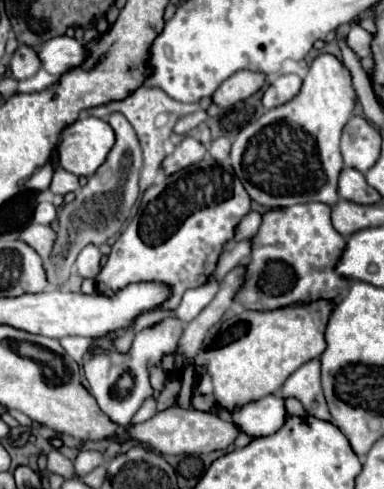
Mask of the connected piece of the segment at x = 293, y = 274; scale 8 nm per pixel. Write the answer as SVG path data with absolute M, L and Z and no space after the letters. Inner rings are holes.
M299 203L295 207L265 211L259 231L251 237L251 257L245 263L243 285L235 295L235 303L241 303L245 309L251 311L273 311L295 303L311 303L319 299L335 303L349 285L349 279L341 277L335 271L339 255L343 255L343 247L347 245L347 241L333 229L329 215L331 207L325 203Z

